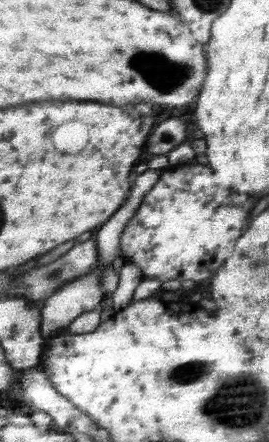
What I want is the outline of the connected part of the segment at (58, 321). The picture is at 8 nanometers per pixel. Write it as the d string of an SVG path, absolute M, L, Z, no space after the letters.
M97 269L92 274L61 287L42 309L44 317L43 333L46 340L51 340L61 331L71 326L79 315L91 312L103 300L104 289L101 286L102 274Z

